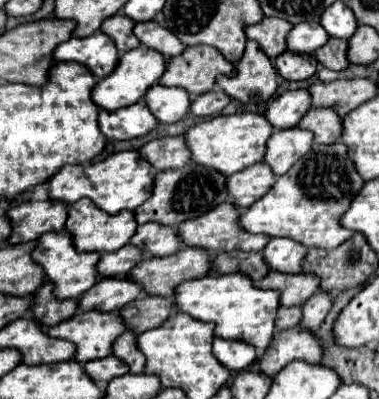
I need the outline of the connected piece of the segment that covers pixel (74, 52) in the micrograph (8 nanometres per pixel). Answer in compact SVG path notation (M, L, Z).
M95 32L87 38L69 38L55 50L55 60L71 60L87 66L97 78L105 78L113 72L119 62L119 52L115 42L103 34Z

